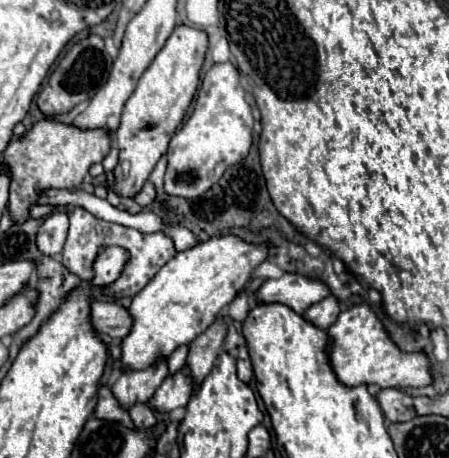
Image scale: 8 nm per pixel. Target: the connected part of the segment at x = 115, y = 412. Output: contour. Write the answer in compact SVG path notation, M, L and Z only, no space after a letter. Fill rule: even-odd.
M107 387L99 389L99 403L95 407L95 417L105 419L105 421L119 421L127 427L133 427L133 421L129 417L129 413L125 409L121 409L121 405L117 403L117 399L113 397L113 393Z

